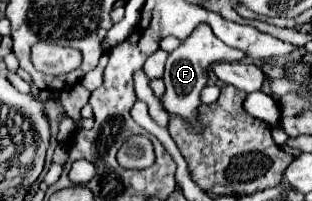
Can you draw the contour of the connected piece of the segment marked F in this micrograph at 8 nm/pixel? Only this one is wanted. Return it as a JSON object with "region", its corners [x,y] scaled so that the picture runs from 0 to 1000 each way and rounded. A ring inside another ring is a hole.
{"region":[[[638,124],[606,194],[593,194],[554,264],[542,264],[535,313],[529,313],[529,363],[522,363],[522,403],[529,403],[529,473],[516,493],[522,542],[535,552],[535,572],[567,572],[567,582],[593,582],[612,622],[619,662],[644,662],[651,622],[631,592],[631,542],[651,522],[644,512],[644,453],[670,403],[670,333],[689,323],[696,303],[772,303],[785,294],[792,264],[772,244],[747,244],[734,224],[721,224],[715,204],[702,204],[683,154],[663,124]]]}

